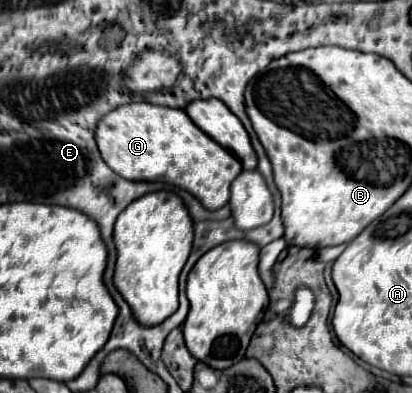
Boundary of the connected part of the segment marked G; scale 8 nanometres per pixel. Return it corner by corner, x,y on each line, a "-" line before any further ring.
147,101
119,105
97,125
95,139
105,163
121,177
133,181
165,181
193,193
205,209
229,203
229,189
243,171
239,159
205,135
185,109
151,105

